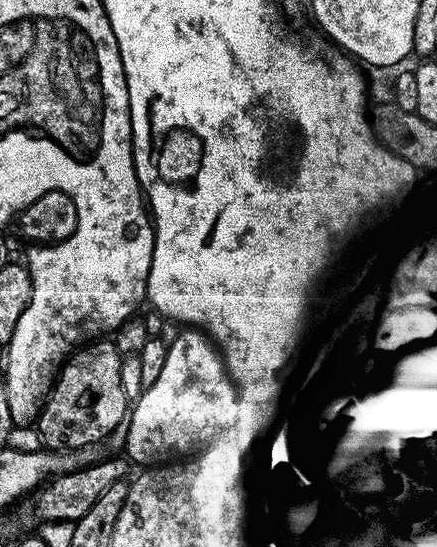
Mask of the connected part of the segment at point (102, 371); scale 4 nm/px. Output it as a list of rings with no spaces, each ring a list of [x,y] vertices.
[[[98,338],[78,347],[69,359],[61,365],[57,379],[41,406],[41,414],[35,421],[35,429],[41,436],[42,445],[49,450],[70,450],[85,448],[88,444],[97,444],[104,436],[109,436],[117,427],[122,427],[127,416],[127,397],[121,386],[121,354],[113,345],[112,339]]]

